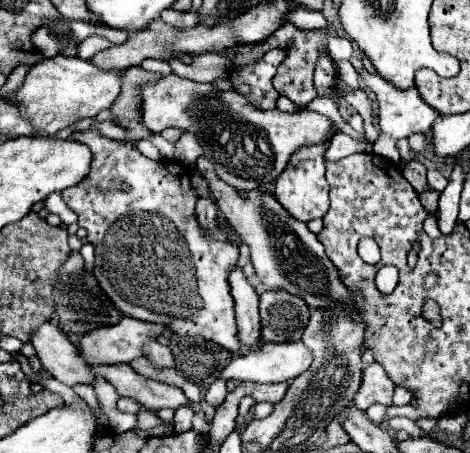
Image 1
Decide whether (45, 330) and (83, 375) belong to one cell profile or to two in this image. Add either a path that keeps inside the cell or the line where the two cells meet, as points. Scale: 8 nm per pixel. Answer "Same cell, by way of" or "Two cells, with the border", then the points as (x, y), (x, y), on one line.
Same cell, by way of (60, 356)

